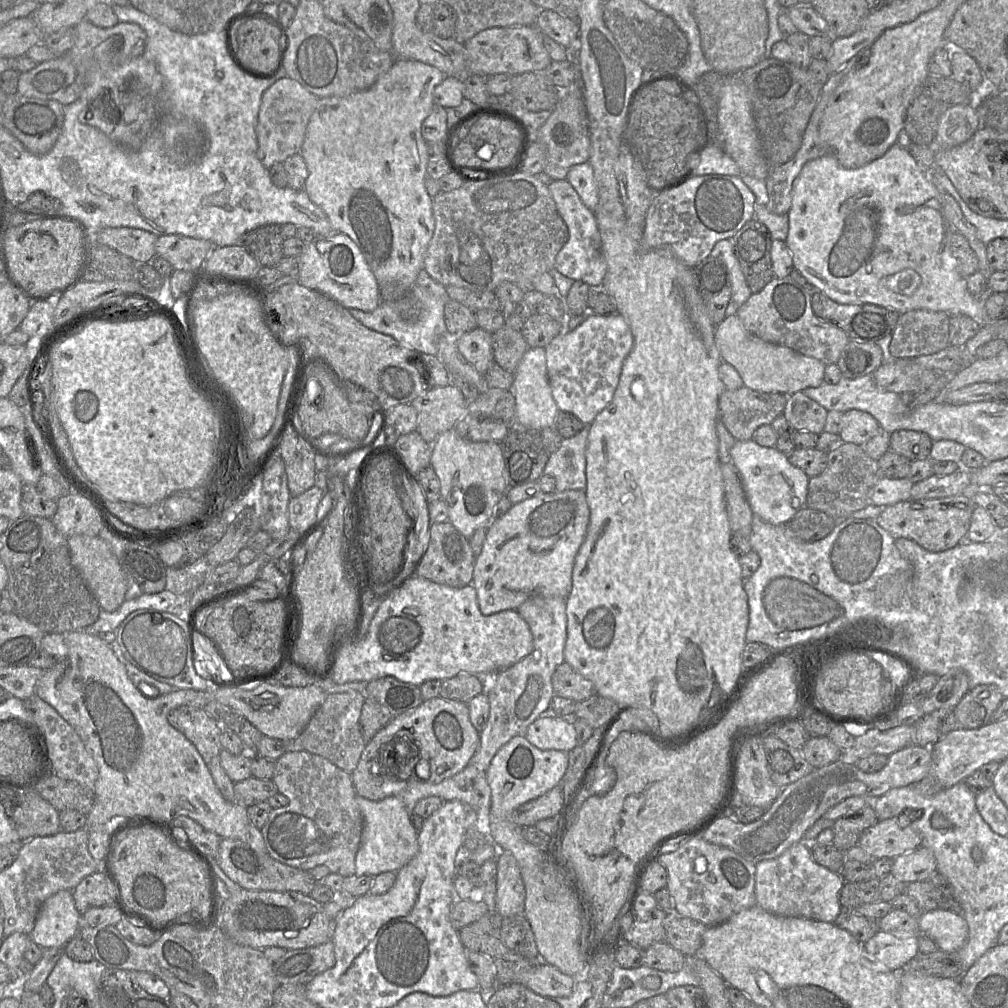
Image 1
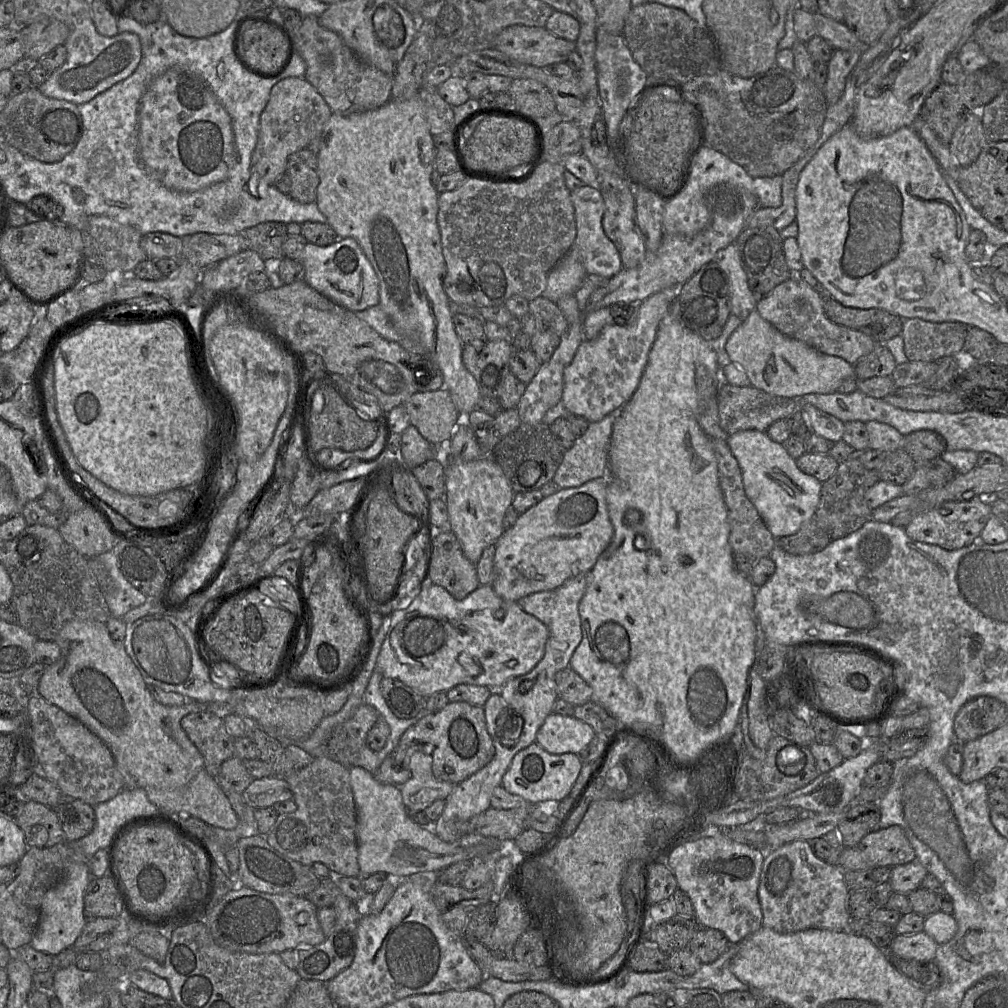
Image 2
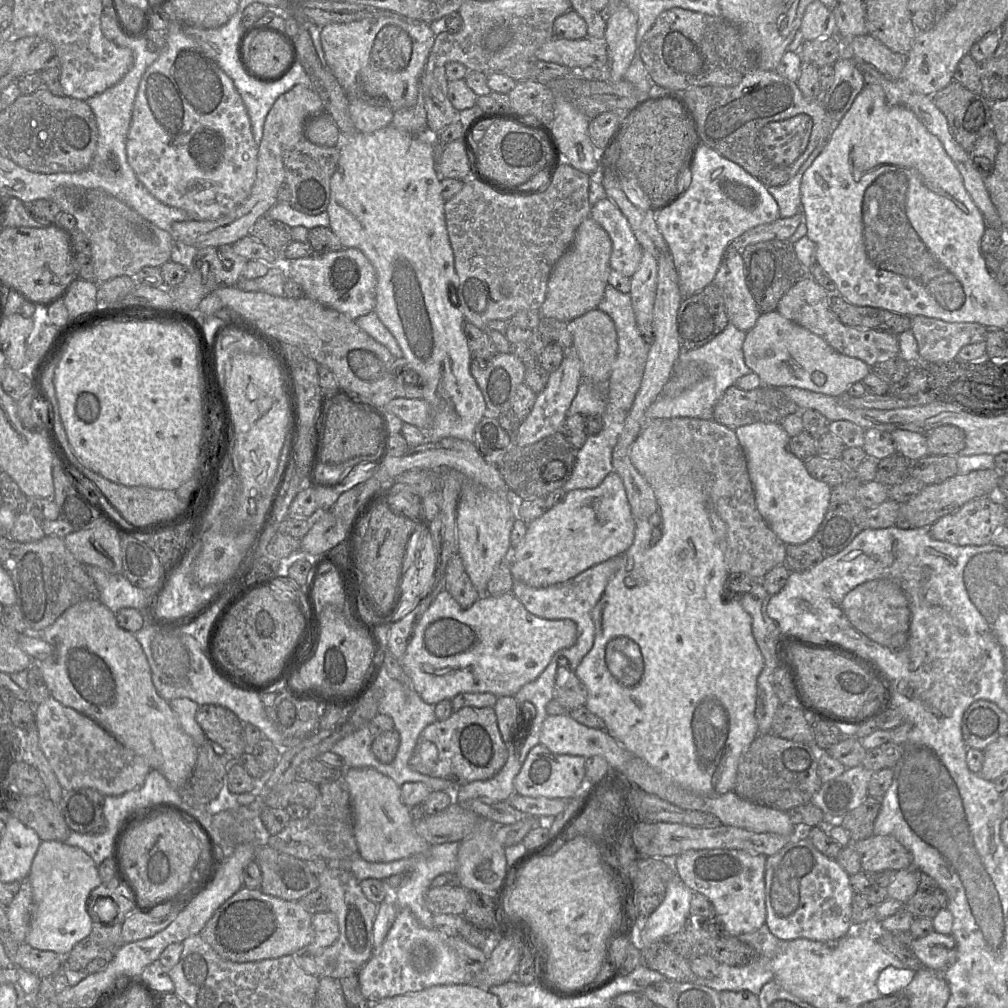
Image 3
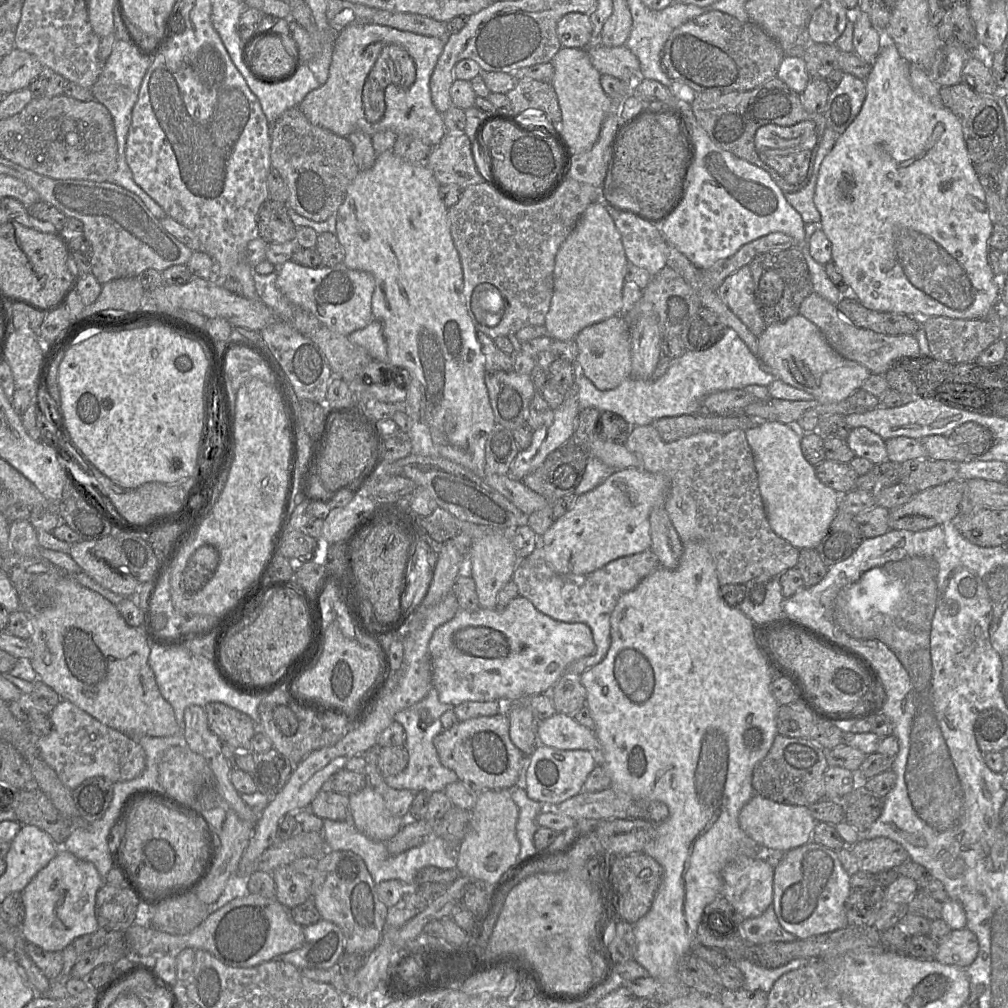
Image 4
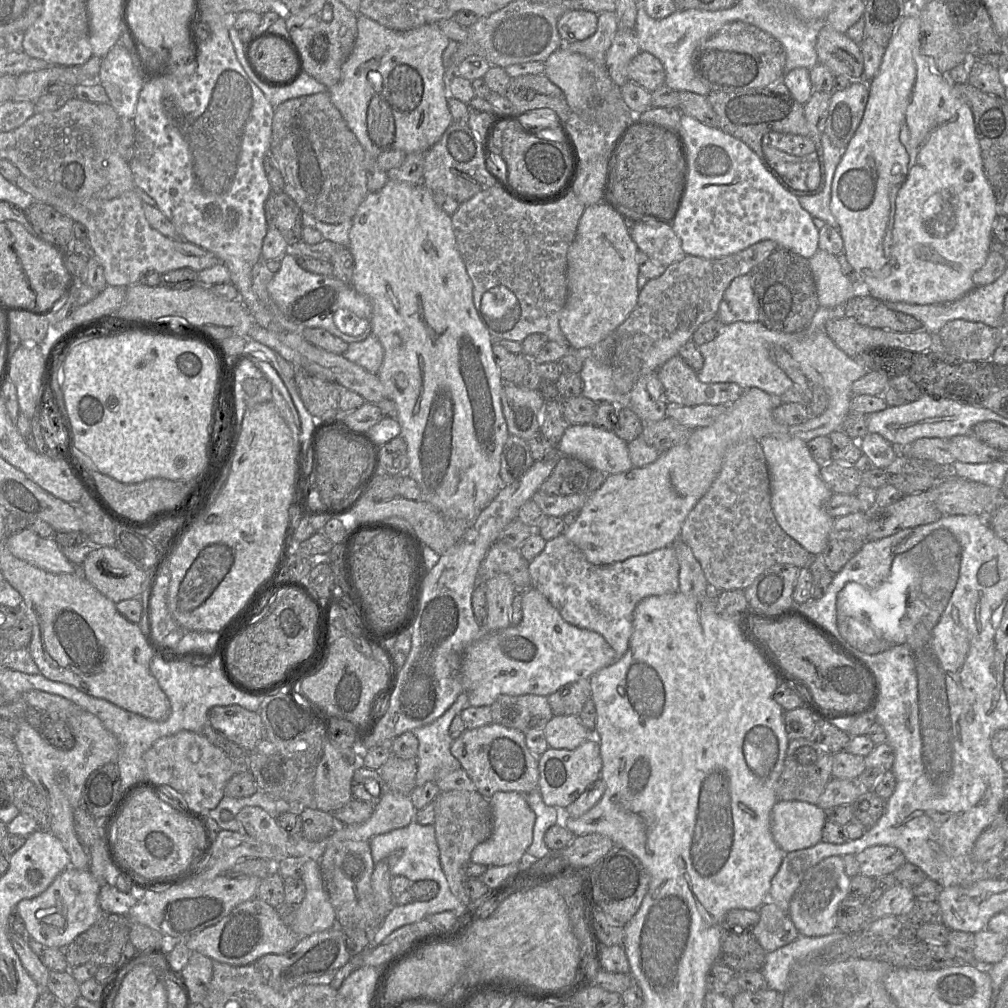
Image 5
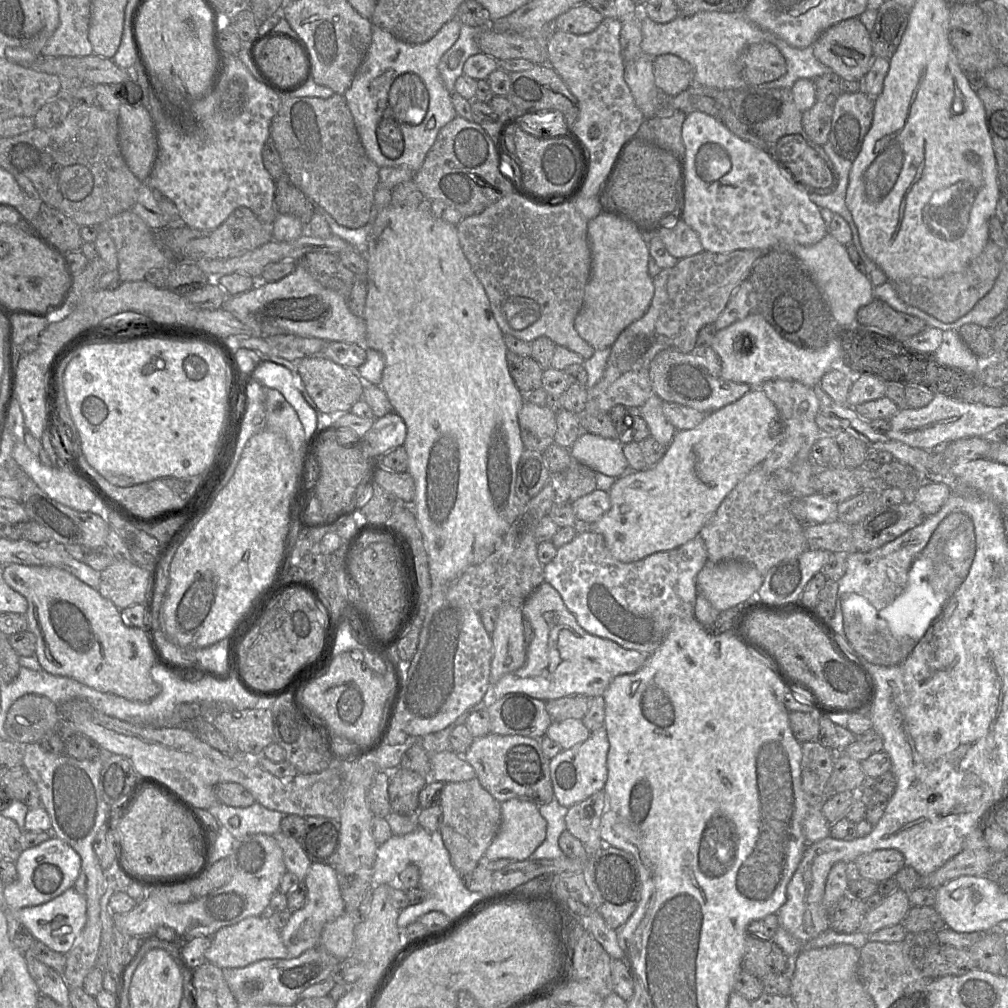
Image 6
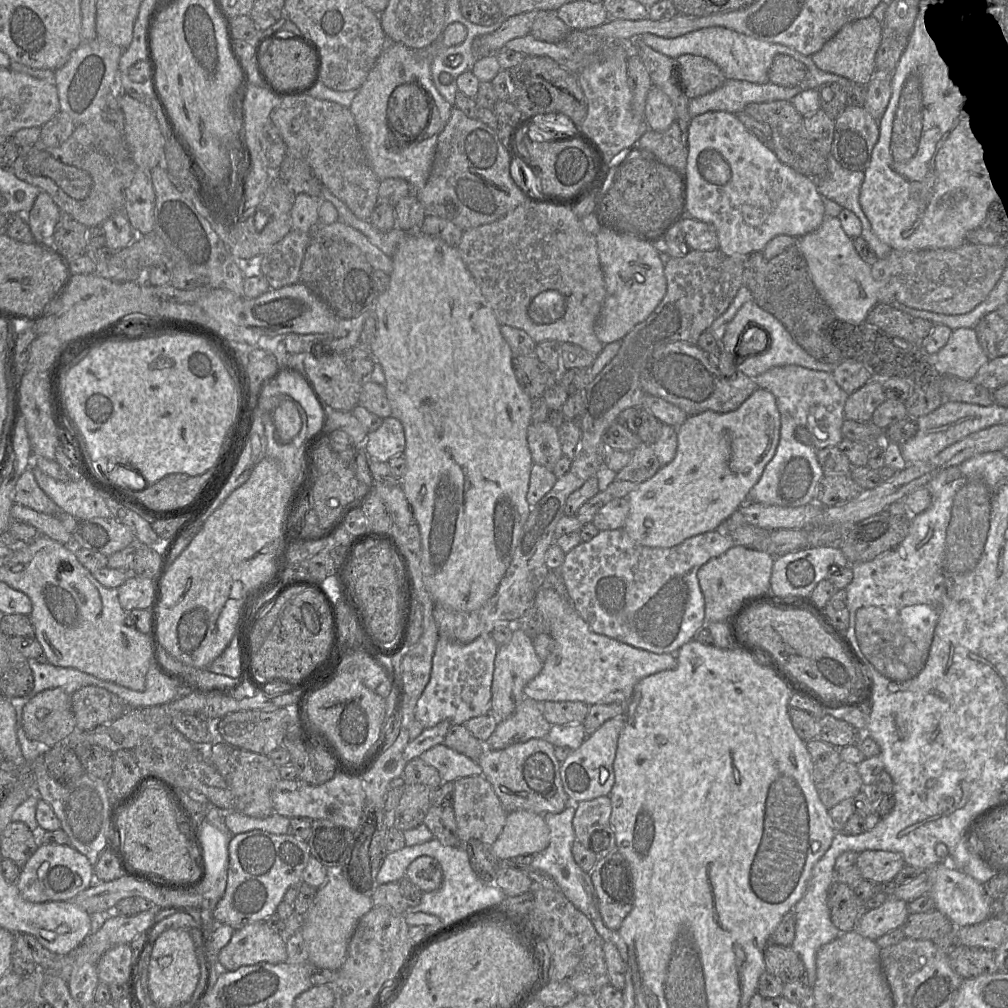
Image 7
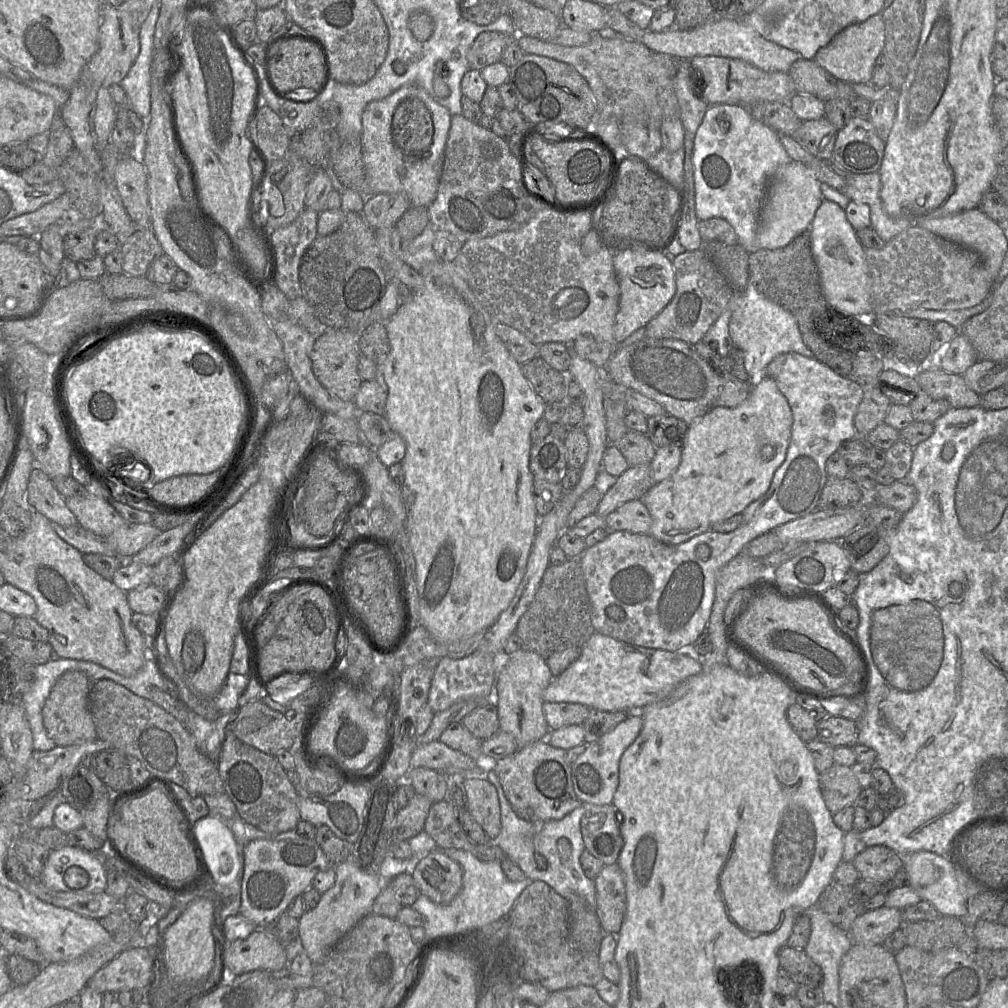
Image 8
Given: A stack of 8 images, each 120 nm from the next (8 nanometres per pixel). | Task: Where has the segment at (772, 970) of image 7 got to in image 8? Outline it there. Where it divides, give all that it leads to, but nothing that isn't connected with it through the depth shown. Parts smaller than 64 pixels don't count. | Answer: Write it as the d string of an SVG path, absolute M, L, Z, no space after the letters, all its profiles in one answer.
M783 946L778 952L779 964L799 985L820 987L823 973L821 968L806 954L804 949Z

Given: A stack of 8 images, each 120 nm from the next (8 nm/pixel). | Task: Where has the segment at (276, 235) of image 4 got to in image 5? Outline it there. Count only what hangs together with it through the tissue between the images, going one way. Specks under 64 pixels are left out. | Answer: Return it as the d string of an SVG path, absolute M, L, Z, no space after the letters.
M272 191L265 201L264 211L268 228L279 230L288 245L301 241L303 212L285 192Z

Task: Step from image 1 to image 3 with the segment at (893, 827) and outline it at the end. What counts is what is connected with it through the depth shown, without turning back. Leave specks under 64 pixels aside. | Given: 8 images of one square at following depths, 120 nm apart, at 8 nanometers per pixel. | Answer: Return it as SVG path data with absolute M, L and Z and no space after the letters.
M872 835L852 844L859 854L862 870L876 872L913 868L913 855L891 835Z

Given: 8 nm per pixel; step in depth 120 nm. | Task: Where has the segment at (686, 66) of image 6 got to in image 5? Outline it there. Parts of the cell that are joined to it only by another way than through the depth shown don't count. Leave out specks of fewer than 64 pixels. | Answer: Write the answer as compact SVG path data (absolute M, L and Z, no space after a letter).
M640 52L627 68L629 82L633 82L649 92L665 84L665 70L662 63L648 52Z

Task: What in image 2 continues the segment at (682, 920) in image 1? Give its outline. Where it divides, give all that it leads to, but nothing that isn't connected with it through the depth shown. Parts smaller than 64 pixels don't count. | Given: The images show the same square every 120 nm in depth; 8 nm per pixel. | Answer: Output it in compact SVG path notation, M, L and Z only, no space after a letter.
M700 927L686 949L696 955L702 963L712 963L726 952L730 945L719 930Z

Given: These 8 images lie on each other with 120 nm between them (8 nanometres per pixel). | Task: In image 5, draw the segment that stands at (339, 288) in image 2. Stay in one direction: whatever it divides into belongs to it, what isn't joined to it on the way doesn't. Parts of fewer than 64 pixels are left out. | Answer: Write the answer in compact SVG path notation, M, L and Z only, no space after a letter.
M289 254L280 259L280 264L268 284L268 293L279 310L298 325L300 331L305 328L323 328L347 343L362 341L371 334L372 304L366 296L356 292L352 285L334 276L308 272Z

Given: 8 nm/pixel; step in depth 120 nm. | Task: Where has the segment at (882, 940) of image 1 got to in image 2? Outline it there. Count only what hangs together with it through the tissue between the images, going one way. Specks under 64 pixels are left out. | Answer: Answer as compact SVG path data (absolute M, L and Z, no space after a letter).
M925 932L896 934L890 944L889 953L903 959L931 961L935 959L938 944Z

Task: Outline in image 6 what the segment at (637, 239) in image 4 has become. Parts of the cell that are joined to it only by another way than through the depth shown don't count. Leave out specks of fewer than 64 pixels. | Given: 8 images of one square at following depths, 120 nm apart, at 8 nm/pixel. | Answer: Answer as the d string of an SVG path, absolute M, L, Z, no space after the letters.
M683 220L673 227L660 230L654 236L659 237L667 251L678 260L704 251L698 234Z

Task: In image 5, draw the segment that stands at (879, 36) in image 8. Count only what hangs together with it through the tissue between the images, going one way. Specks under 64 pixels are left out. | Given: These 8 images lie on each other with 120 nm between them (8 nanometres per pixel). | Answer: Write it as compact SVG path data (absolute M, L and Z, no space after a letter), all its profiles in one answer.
M825 24L819 31L816 50L819 62L830 68L835 75L846 75L852 80L864 78L864 63L860 44L850 39L846 33L840 33Z

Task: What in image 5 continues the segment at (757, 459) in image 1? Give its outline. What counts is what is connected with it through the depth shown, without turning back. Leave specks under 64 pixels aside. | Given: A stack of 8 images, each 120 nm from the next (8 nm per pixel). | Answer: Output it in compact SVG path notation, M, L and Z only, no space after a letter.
M768 436L759 442L769 471L771 507L779 526L811 556L821 555L829 541L829 534L835 520L827 512L827 503L833 492L821 478L821 466L812 458L806 442L799 438L780 439Z

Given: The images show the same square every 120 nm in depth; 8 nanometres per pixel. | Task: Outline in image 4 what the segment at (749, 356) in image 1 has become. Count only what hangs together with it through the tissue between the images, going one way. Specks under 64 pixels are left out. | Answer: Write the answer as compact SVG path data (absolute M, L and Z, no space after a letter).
M797 314L782 323L767 325L758 337L758 359L763 367L771 372L777 379L812 394L815 400L821 403L838 403L846 401L871 372L863 365L848 360L838 354L827 342L819 328L805 317Z

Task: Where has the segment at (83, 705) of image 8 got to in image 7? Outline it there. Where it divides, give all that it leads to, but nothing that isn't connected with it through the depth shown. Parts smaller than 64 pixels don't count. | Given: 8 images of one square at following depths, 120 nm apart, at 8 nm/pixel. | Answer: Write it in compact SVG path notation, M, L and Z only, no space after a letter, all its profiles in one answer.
M61 688L37 693L23 708L21 727L27 737L53 747L77 730L72 696Z

